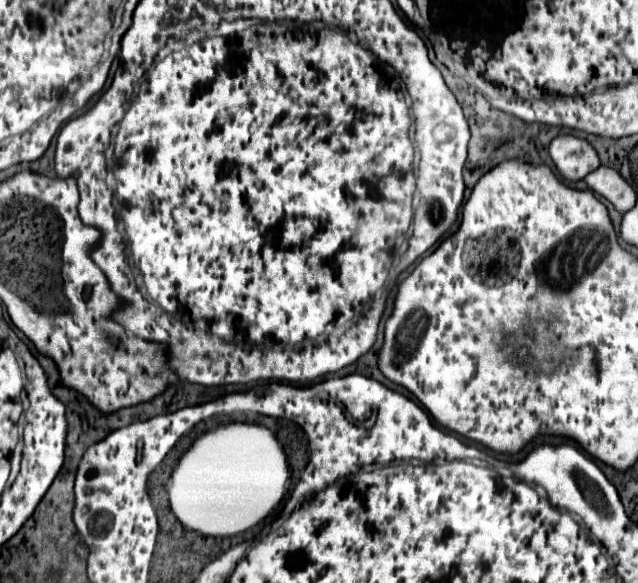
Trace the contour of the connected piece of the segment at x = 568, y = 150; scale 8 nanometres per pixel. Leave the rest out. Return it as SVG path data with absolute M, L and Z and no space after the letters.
M558 135L552 139L548 153L560 175L568 181L580 181L600 167L600 159L592 145L574 135Z

